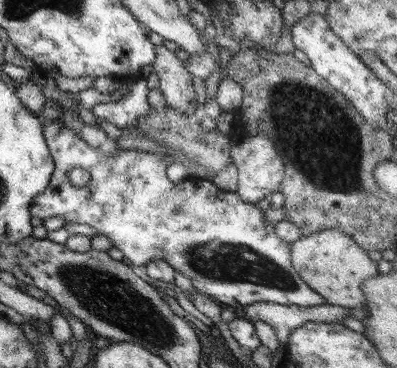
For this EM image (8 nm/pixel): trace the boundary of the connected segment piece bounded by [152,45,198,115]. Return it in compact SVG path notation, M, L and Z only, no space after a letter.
M164 45L156 46L152 73L158 76L160 90L168 105L178 112L192 115L198 106L193 77L176 53Z

